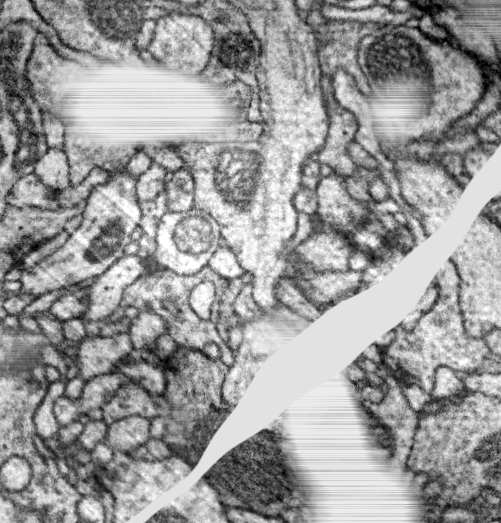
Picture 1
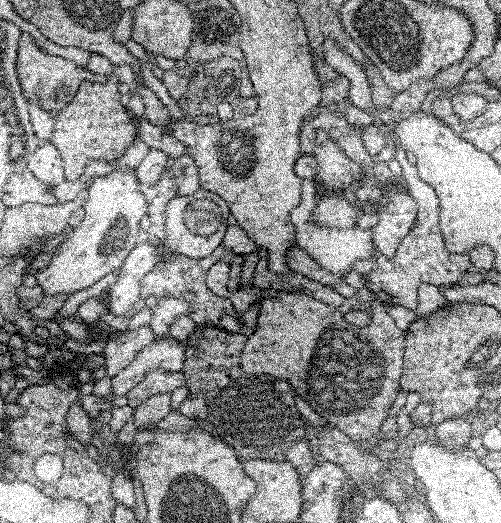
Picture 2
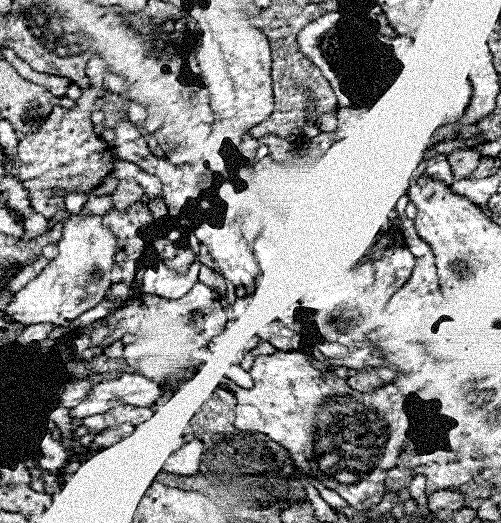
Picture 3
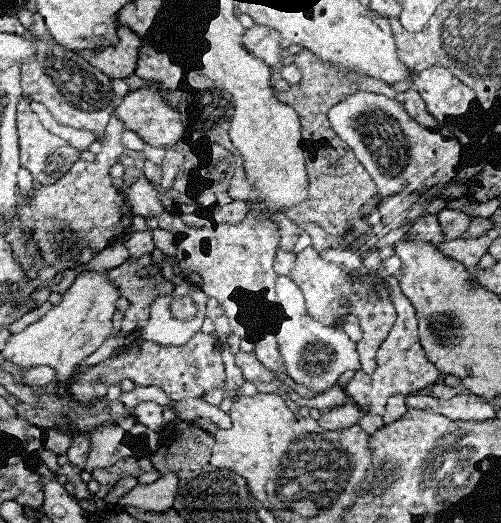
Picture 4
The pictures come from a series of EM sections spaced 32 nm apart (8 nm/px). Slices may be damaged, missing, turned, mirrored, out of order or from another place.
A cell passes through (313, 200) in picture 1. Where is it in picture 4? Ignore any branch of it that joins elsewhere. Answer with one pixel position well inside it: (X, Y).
(284, 261)

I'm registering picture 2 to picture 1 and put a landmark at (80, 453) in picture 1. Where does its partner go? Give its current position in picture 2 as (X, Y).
(108, 440)

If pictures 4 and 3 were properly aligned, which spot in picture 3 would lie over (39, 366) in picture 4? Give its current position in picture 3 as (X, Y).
(40, 322)

